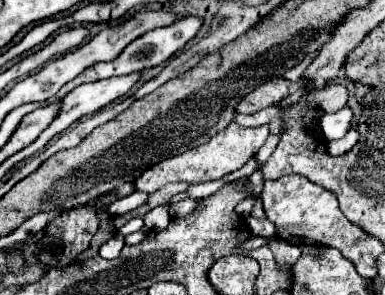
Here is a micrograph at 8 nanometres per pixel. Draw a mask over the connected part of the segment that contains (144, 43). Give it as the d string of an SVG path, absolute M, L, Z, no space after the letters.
M183 17L179 19L177 23L173 23L173 27L161 27L157 31L149 31L149 35L143 35L141 39L137 39L137 43L131 43L117 59L115 63L97 63L97 67L91 67L89 71L83 71L81 75L77 75L77 79L69 81L65 87L61 87L61 91L51 99L53 101L61 101L69 91L73 91L75 87L83 85L83 83L93 83L93 81L101 81L101 79L107 79L107 77L115 77L115 75L129 75L129 73L135 73L135 71L143 71L143 69L149 69L149 67L155 67L155 65L161 65L165 63L169 57L173 57L179 49L183 49L201 29L203 25L203 19L201 17Z

